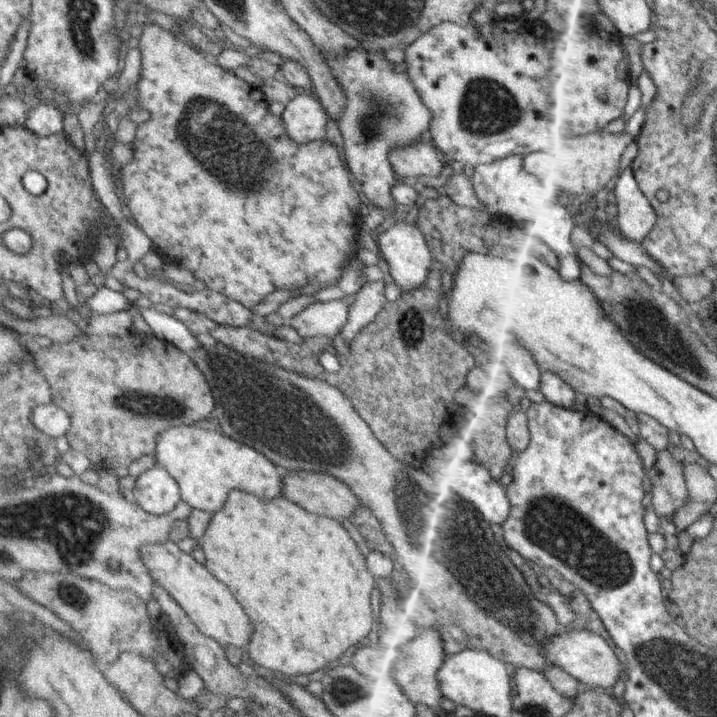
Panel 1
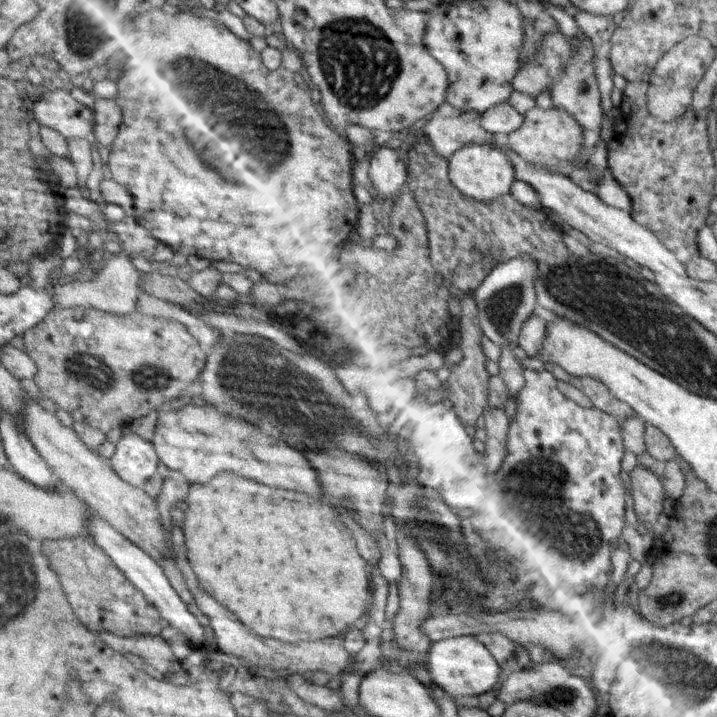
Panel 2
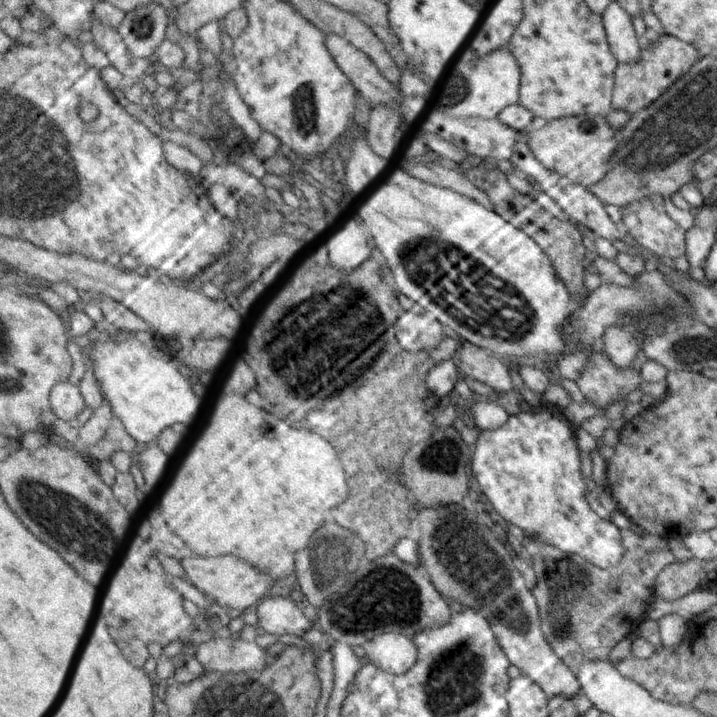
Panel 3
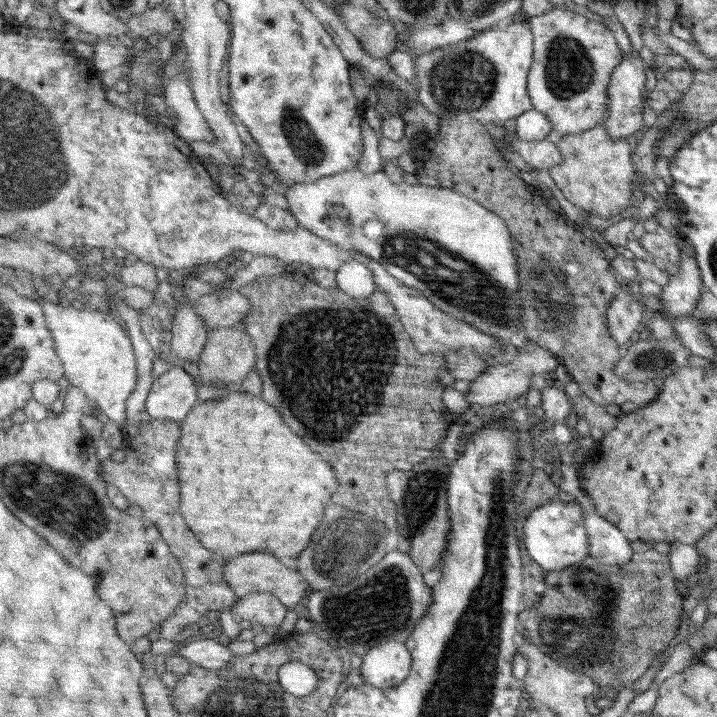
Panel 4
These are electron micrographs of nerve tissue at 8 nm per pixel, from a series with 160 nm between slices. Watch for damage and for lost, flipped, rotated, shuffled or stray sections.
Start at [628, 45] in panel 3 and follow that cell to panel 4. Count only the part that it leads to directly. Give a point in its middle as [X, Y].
[627, 91]

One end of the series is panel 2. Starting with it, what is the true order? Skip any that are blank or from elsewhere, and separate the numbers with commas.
2, 1, 3, 4

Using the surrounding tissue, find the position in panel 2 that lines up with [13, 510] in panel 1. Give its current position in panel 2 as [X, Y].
[0, 471]

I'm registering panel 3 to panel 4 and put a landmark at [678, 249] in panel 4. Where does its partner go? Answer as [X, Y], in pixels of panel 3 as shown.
[671, 244]

